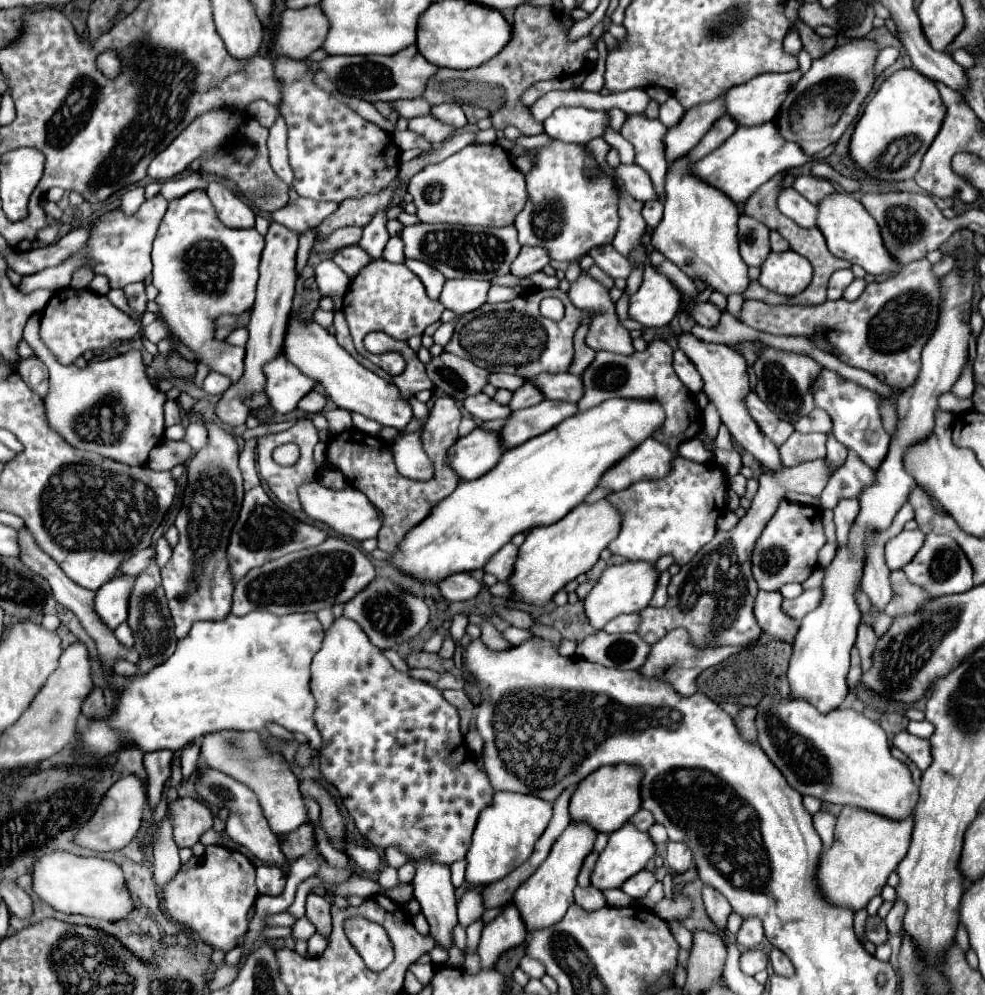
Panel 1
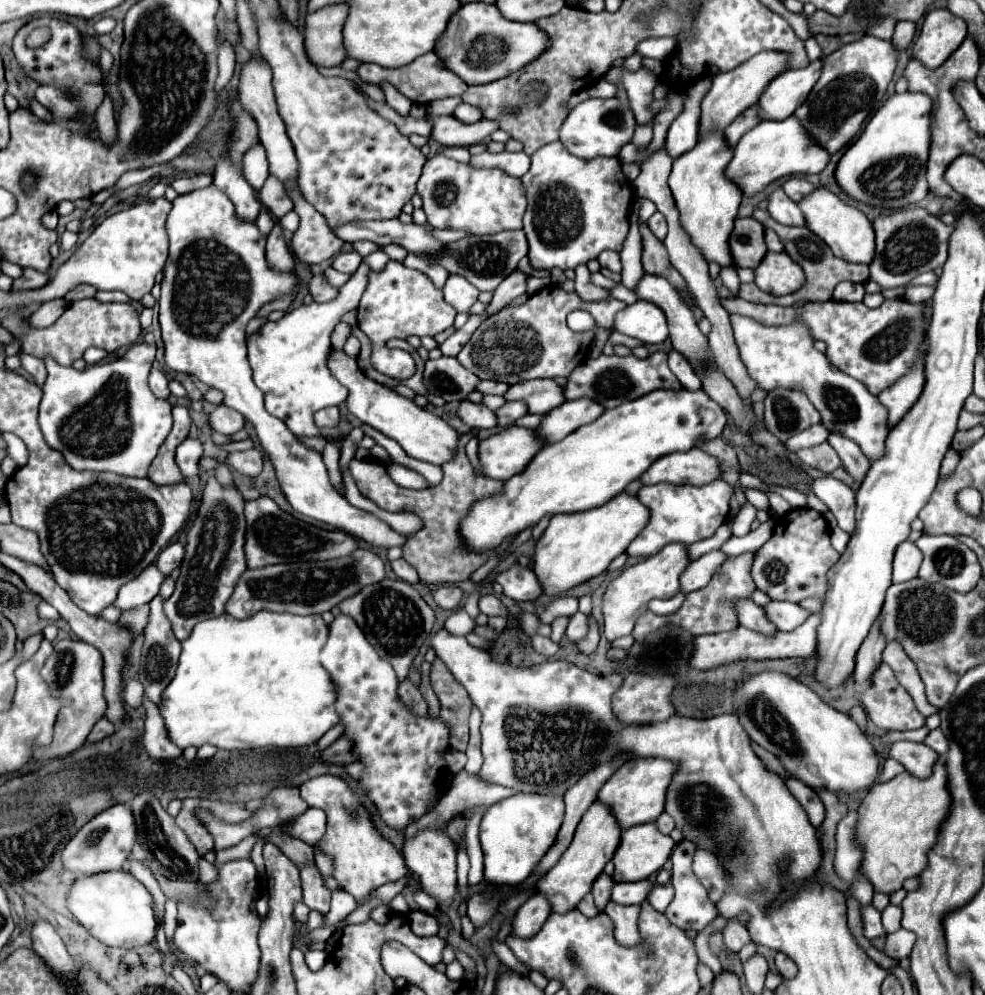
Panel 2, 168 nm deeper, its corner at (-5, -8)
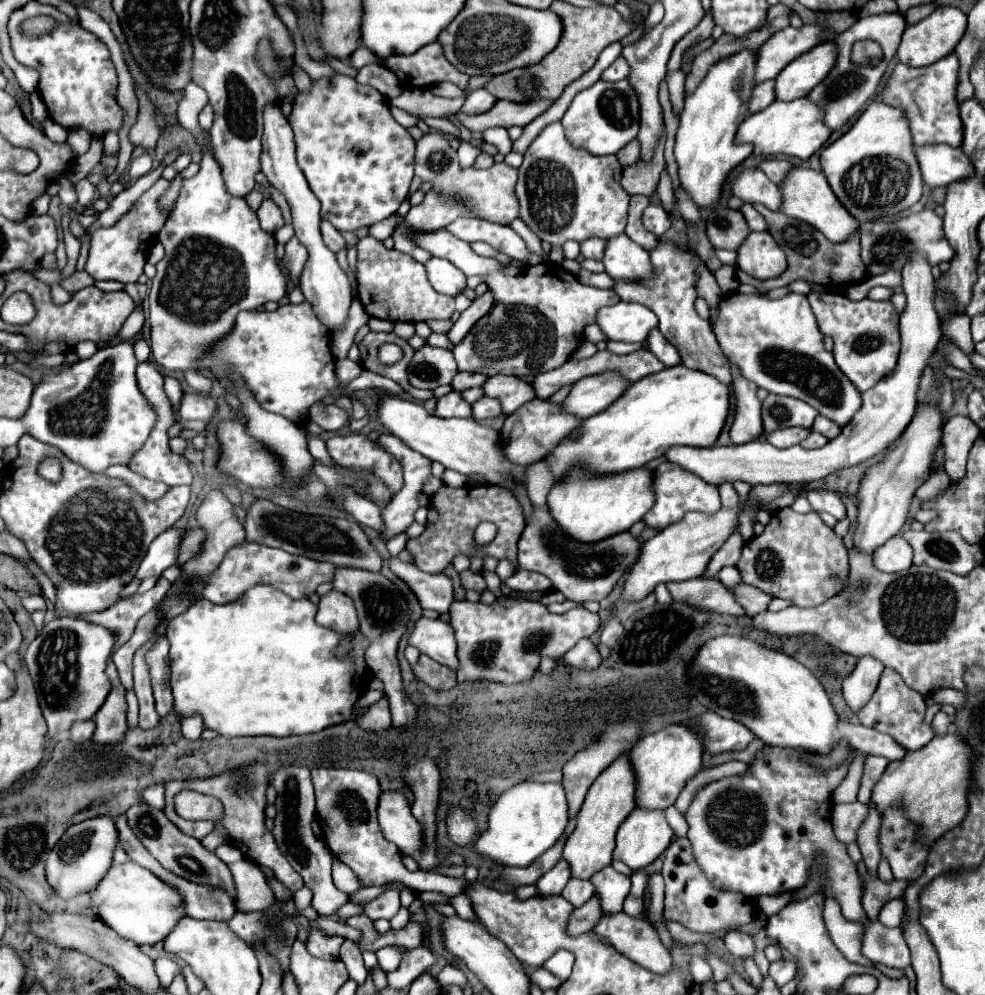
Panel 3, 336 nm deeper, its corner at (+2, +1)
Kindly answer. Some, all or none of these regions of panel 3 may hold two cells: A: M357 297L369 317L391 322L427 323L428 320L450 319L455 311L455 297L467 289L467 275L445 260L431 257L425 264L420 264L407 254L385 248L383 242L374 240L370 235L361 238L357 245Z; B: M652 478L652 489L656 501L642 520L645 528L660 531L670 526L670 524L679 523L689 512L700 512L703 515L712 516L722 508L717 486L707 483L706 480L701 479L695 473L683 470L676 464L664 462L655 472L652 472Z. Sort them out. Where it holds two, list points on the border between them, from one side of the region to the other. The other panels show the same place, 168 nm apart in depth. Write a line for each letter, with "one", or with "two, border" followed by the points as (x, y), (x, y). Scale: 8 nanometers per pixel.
A: two, border (424, 264), (430, 285), (437, 292), (454, 297)
B: one

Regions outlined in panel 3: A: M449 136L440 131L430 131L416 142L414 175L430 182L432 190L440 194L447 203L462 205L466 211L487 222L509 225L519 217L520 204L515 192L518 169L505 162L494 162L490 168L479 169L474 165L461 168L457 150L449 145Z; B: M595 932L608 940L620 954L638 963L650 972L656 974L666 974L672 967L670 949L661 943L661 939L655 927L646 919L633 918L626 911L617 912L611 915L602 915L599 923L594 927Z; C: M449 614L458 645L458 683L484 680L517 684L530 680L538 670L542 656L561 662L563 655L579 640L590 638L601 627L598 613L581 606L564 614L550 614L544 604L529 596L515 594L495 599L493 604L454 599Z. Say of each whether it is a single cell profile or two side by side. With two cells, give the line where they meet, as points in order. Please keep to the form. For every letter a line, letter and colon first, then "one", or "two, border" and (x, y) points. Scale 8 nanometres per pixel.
A: one
B: one
C: one

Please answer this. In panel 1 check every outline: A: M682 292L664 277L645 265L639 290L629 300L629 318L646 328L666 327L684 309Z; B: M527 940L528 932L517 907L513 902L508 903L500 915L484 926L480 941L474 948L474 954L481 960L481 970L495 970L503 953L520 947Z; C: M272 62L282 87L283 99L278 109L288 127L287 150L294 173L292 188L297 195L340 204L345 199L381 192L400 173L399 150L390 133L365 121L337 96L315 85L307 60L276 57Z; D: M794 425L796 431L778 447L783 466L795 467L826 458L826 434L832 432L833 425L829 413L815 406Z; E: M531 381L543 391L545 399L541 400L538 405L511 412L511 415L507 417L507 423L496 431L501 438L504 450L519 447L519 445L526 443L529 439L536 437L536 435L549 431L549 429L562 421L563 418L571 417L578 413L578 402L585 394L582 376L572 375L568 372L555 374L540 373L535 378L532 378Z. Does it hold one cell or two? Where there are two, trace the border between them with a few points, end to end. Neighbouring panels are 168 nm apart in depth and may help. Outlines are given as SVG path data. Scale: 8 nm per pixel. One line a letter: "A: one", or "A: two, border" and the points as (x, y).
A: one
B: one
C: one
D: two, border (796, 431), (815, 431), (825, 434)
E: two, border (545, 399), (567, 400), (577, 404)

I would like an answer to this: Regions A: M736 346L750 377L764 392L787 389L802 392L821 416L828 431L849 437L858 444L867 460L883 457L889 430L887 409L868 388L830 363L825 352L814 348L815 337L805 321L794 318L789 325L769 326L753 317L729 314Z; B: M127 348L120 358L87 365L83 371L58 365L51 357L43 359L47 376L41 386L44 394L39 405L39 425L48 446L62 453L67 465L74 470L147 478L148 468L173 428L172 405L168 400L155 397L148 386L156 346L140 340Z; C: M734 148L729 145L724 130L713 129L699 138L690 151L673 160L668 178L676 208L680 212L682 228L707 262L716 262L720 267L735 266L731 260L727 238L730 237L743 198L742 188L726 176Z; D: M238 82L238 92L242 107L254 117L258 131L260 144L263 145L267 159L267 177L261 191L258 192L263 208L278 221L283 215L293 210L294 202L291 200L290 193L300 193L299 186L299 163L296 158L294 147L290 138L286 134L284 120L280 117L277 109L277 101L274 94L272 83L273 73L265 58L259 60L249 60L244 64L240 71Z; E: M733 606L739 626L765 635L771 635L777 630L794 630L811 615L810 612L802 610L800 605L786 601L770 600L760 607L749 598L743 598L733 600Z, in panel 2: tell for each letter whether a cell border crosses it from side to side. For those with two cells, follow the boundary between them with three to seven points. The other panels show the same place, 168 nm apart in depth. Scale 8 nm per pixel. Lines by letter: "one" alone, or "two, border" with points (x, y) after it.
A: one
B: one
C: one
D: two, border (269, 176), (275, 176), (289, 193)
E: two, border (763, 607), (762, 612), (776, 630)

